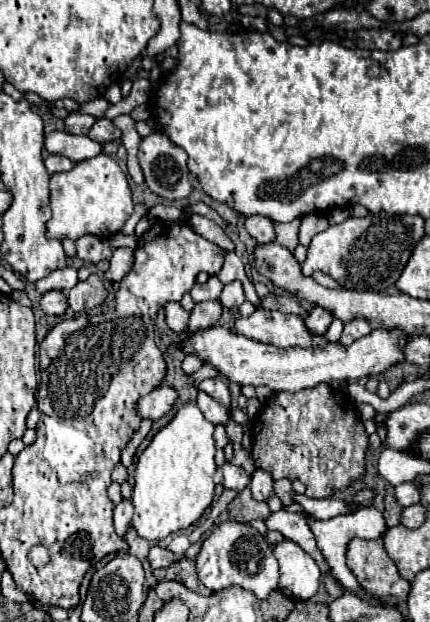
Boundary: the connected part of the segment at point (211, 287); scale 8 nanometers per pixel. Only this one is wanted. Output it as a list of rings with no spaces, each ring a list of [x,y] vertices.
[[[213,275],[213,277],[209,277],[207,283],[203,283],[203,285],[197,283],[197,285],[191,289],[191,297],[193,297],[195,303],[211,301],[211,299],[219,299],[221,289],[223,289],[223,283],[219,281],[217,275]]]

